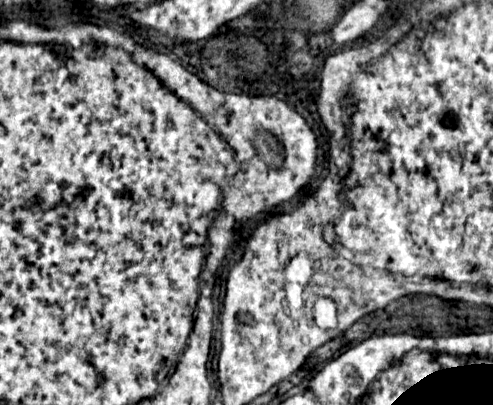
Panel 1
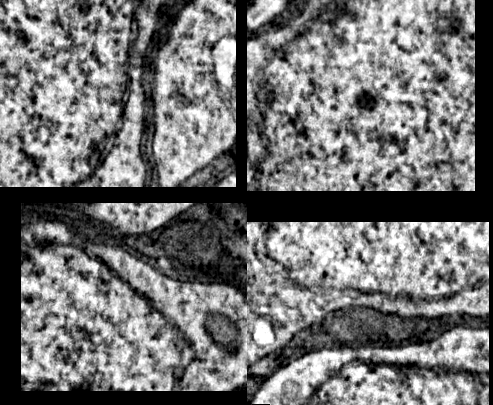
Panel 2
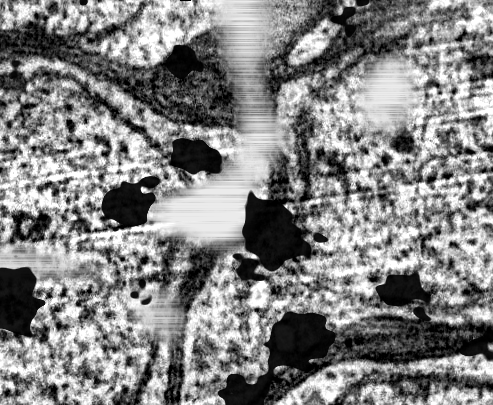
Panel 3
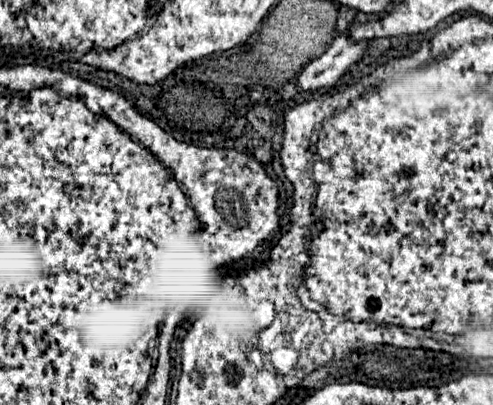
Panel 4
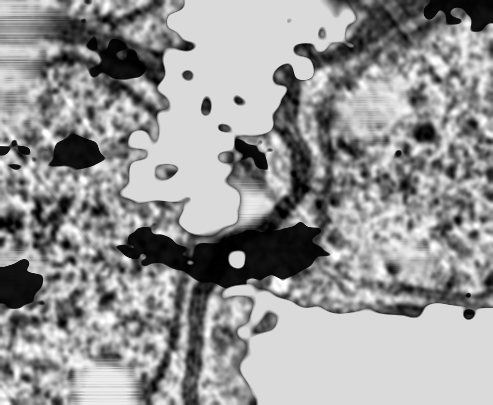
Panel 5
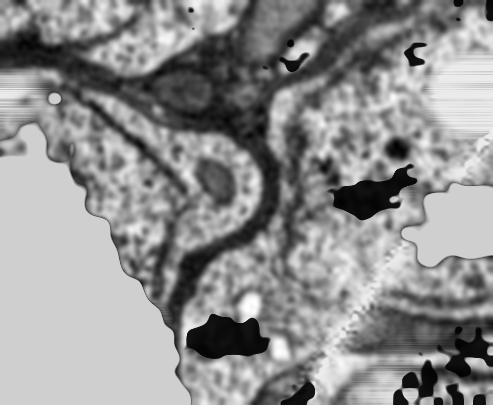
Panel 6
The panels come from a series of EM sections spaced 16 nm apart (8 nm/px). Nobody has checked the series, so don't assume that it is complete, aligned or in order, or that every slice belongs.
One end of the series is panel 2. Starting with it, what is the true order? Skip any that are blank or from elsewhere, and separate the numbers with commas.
2, 6, 1, 3, 5, 4

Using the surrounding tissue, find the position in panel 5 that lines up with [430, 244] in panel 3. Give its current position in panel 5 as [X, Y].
[450, 234]

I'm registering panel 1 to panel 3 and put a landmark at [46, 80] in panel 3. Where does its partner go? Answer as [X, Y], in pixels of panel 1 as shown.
[94, 48]

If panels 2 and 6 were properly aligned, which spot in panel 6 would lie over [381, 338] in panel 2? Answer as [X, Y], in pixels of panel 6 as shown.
[408, 342]

